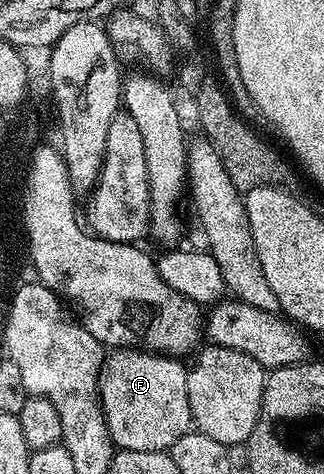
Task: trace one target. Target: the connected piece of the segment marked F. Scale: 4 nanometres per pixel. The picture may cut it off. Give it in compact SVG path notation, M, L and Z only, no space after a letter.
M120 347L105 356L100 372L100 402L117 450L163 453L193 428L184 363L139 347Z

